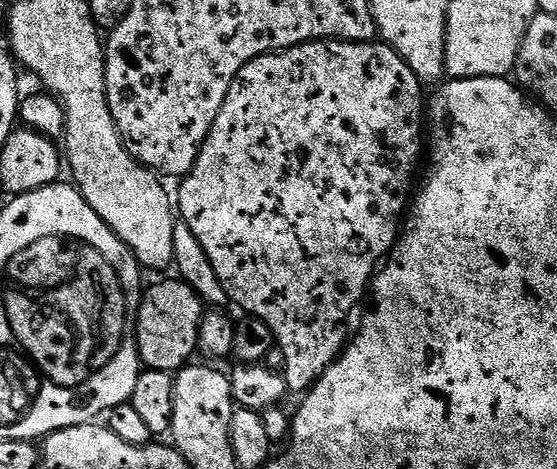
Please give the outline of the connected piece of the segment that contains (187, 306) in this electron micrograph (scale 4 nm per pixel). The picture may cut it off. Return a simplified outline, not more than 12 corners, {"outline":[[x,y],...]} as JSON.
{"outline":[[159,281],[134,322],[139,360],[174,374],[196,356],[204,302]]}

